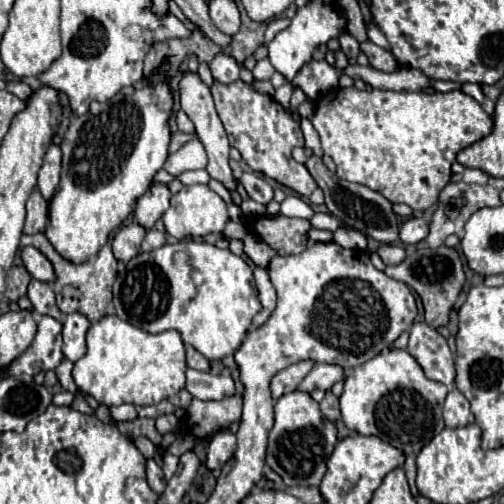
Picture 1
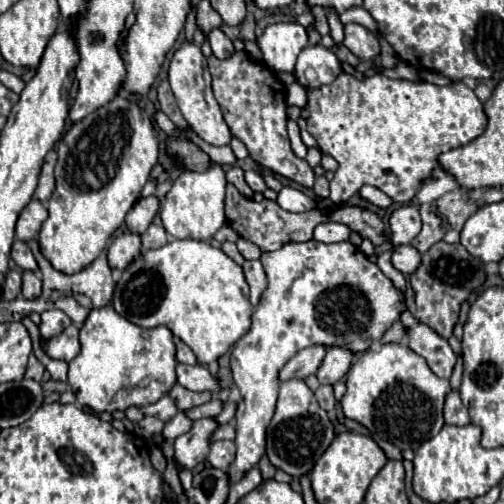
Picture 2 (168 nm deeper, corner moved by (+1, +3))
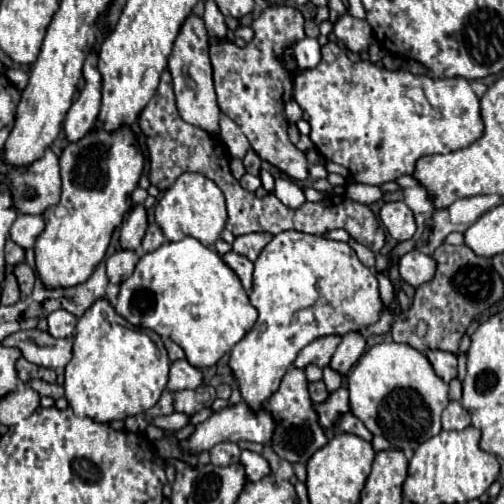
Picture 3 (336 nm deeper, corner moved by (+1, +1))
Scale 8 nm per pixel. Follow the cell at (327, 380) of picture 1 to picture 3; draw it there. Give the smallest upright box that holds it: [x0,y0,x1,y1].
[330,333,366,375]

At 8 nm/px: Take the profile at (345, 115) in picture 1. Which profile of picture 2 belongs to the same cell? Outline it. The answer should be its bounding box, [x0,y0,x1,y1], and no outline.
[306,73,486,205]

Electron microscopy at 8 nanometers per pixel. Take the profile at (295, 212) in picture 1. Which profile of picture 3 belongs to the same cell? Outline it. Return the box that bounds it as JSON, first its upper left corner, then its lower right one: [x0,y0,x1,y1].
[274,179,306,209]

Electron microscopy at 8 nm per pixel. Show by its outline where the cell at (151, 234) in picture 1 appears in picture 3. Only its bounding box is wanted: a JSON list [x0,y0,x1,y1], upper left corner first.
[142,223,166,253]

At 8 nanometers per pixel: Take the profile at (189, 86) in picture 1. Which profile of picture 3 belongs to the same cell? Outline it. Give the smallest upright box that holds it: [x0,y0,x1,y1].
[168,15,220,137]

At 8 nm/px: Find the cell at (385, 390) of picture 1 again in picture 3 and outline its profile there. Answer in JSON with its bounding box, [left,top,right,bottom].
[348,341,448,453]

